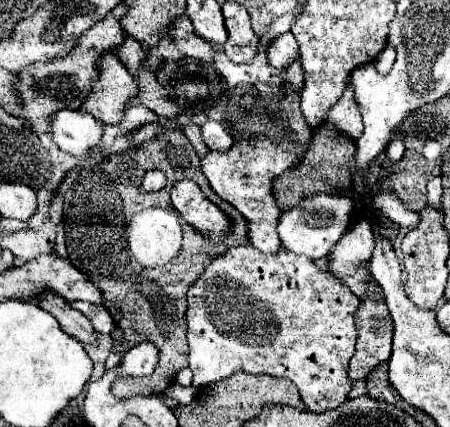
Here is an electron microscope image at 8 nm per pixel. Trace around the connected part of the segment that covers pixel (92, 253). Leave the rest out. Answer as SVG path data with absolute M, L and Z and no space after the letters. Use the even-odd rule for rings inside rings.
M173 126L167 130L167 134L159 134L157 138L153 138L151 142L147 142L145 146L141 148L131 148L127 150L125 154L121 156L111 156L107 162L101 162L101 164L93 164L93 166L85 166L79 174L79 178L69 186L67 194L65 194L65 208L63 208L63 226L65 226L65 236L67 236L67 252L69 252L69 262L79 268L81 272L85 272L89 276L89 280L93 280L101 290L103 290L103 296L105 296L105 306L107 310L111 312L115 324L123 330L125 334L125 342L123 344L117 344L113 342L115 350L119 350L121 354L125 350L129 350L133 344L139 344L143 340L151 340L157 348L159 348L159 366L155 368L155 372L151 376L145 376L145 378L117 378L111 386L111 392L113 396L121 398L121 400L127 400L127 398L137 398L137 396L155 396L155 394L161 394L165 392L171 384L173 384L173 378L179 370L187 368L189 366L189 344L187 344L187 320L185 320L185 312L187 312L187 292L189 288L193 286L193 282L205 272L205 268L209 266L209 262L215 258L215 256L221 256L227 248L231 246L247 246L251 244L249 242L249 220L245 220L237 208L229 206L225 200L221 200L209 186L209 182L205 180L205 174L201 172L201 160L199 156L195 154L195 148L191 146L191 142L185 138L185 134ZM151 170L161 170L165 176L167 176L167 186L159 192L143 192L141 184L143 182L143 174L151 172ZM177 180L193 180L199 184L199 188L203 190L203 194L207 194L207 198L211 202L215 202L233 222L237 222L237 228L233 228L233 236L227 238L223 244L219 246L211 246L209 240L205 236L201 236L199 232L195 232L187 222L181 220L183 224L183 244L181 244L181 250L177 250L177 254L171 254L167 260L165 260L165 254L163 254L163 260L159 258L159 248L157 254L153 252L153 256L145 256L145 246L147 246L147 218L143 216L147 208L171 208L171 196L169 196L169 190L171 190L171 184L177 182Z

